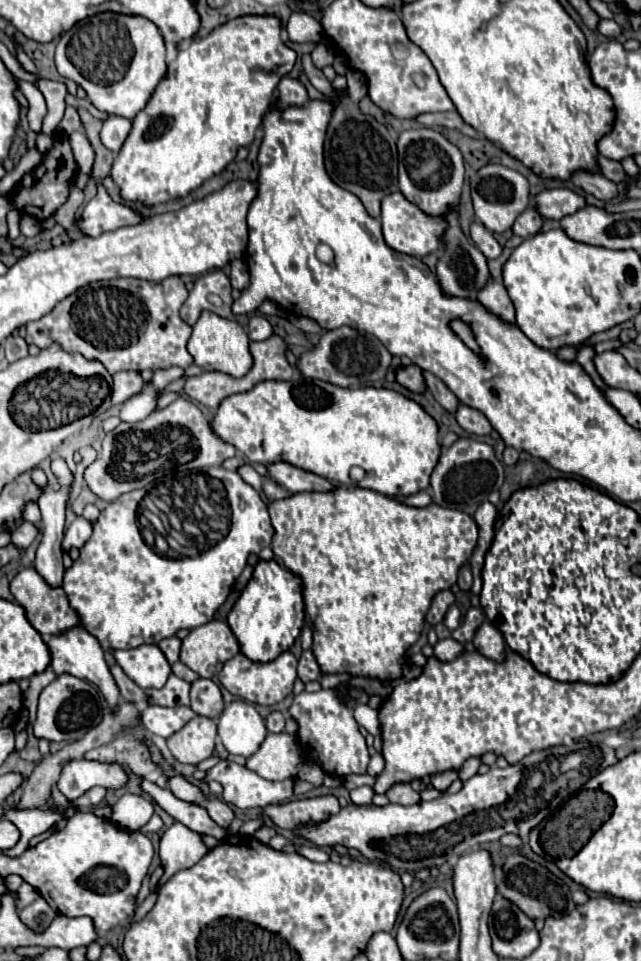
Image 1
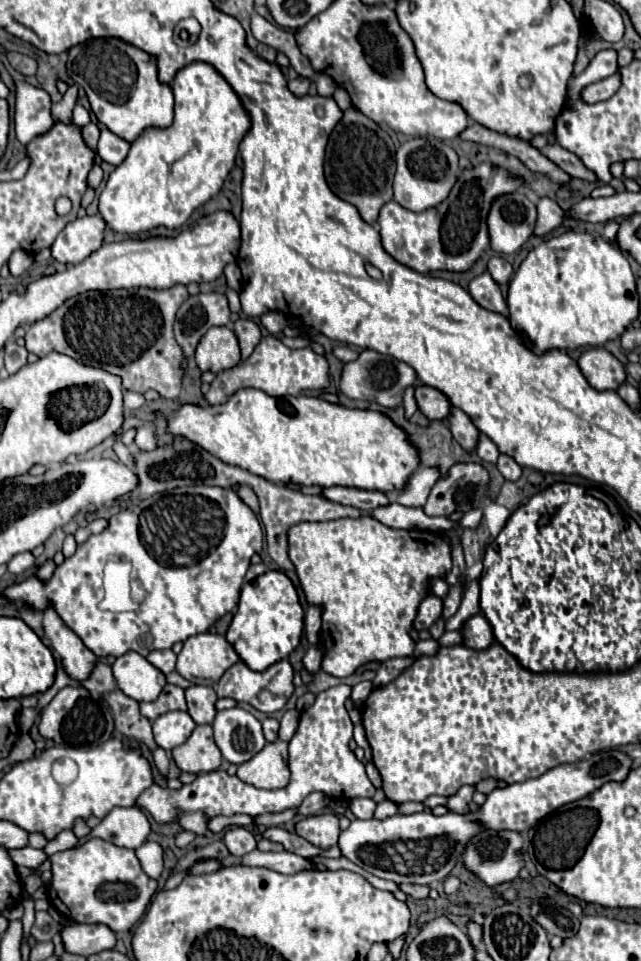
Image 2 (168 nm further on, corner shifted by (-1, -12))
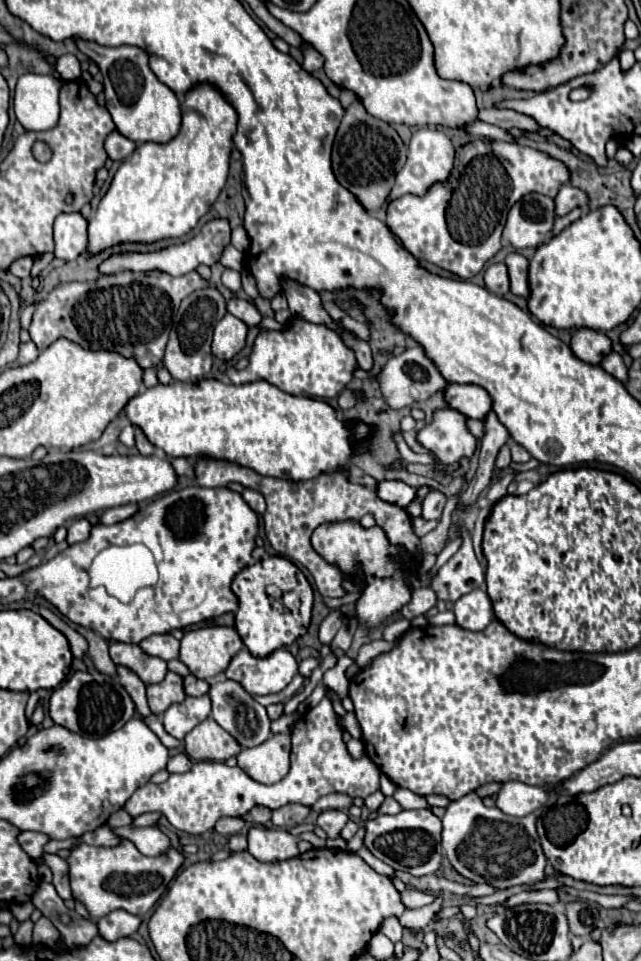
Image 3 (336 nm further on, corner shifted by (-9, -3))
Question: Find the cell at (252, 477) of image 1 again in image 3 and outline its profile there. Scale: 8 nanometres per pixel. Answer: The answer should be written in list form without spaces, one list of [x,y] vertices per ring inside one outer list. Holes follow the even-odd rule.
[[[245,489],[243,493],[243,499],[245,499],[245,503],[255,511],[255,513],[263,513],[265,511],[265,499],[263,499],[263,495],[259,495],[257,491],[251,491],[251,489]]]

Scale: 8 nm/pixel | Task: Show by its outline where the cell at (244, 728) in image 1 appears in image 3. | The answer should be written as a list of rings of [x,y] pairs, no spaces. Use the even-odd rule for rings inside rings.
[[[225,679],[225,681],[219,681],[219,683],[213,683],[209,687],[209,697],[211,697],[211,717],[227,731],[231,733],[237,743],[247,749],[247,747],[255,747],[259,743],[263,743],[265,739],[269,739],[271,735],[271,721],[265,713],[265,707],[259,705],[251,693],[247,693],[237,681],[233,679]]]

